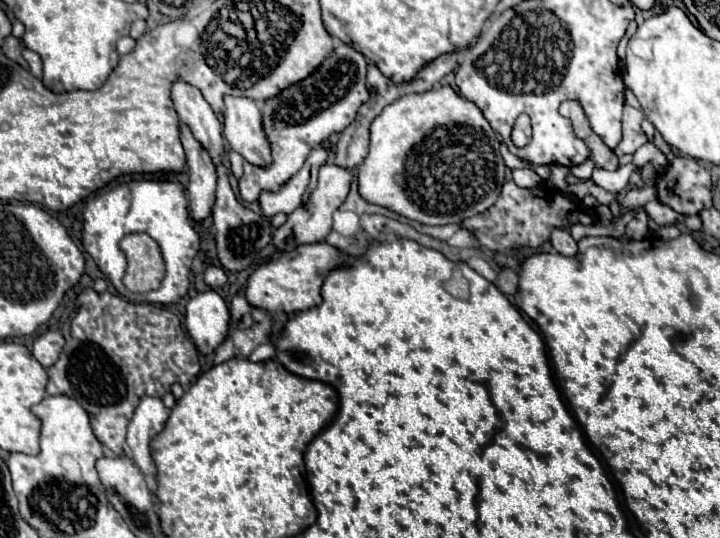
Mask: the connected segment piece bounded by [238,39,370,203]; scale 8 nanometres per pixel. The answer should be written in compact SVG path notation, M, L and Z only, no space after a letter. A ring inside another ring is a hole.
M336 39L332 55L326 57L314 73L260 103L262 127L272 149L272 163L258 167L244 161L244 175L238 181L238 193L244 203L258 201L260 191L278 191L300 171L312 147L326 141L332 133L344 131L354 121L360 105L370 99L366 67L368 61L364 55Z

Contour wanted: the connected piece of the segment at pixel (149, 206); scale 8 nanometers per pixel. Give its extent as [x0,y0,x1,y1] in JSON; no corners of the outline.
[84,179,200,305]

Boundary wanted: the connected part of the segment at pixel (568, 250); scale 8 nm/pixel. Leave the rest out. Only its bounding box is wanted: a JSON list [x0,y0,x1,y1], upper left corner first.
[550,229,578,257]

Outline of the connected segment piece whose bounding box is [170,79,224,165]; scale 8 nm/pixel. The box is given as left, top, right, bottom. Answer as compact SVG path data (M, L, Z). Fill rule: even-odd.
M176 79L170 89L170 99L182 123L186 123L202 147L210 153L212 161L218 165L224 161L224 141L222 141L222 123L216 113L202 97L200 89L190 83Z

